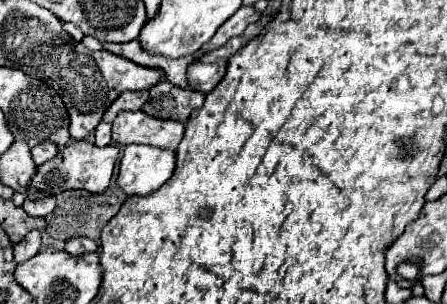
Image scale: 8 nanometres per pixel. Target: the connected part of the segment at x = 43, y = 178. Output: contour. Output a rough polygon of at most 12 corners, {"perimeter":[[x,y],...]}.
{"perimeter":[[89,141],[63,147],[39,165],[31,185],[103,193],[119,149]]}

